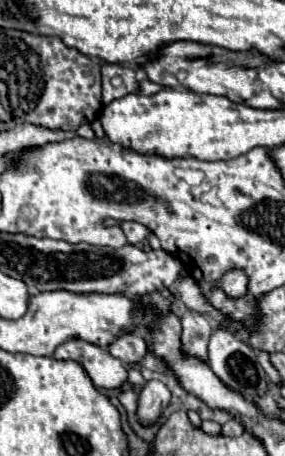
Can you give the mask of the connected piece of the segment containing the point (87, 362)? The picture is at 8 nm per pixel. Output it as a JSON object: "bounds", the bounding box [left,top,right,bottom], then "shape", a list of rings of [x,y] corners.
{"bounds":[53,339,127,389],"shape":[[[71,339],[63,343],[61,347],[57,347],[53,357],[59,361],[79,363],[87,371],[91,381],[103,389],[115,389],[123,381],[127,381],[127,369],[123,361],[113,357],[107,349],[83,339]]]}

